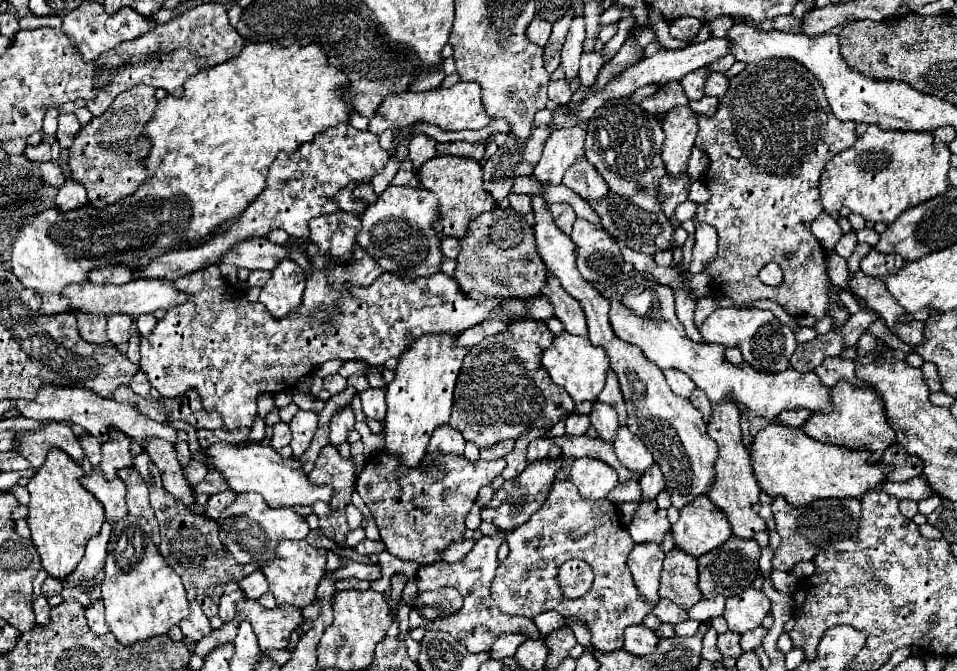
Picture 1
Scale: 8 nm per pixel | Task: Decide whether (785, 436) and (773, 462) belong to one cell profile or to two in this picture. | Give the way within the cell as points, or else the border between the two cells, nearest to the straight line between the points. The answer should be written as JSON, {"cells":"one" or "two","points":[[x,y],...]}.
{"cells":"one","points":[[777,449]]}

